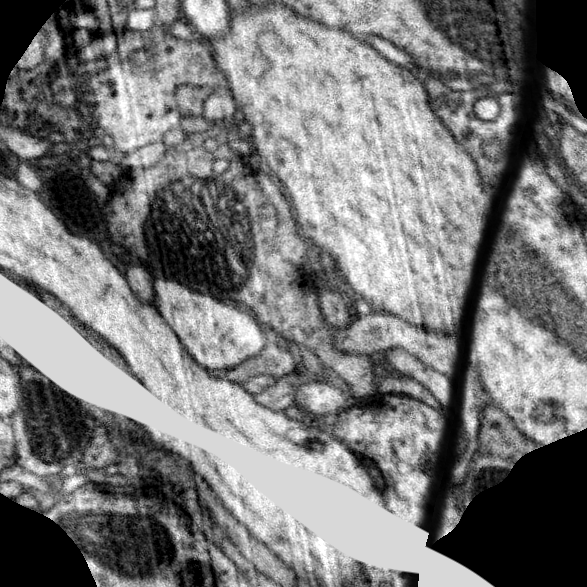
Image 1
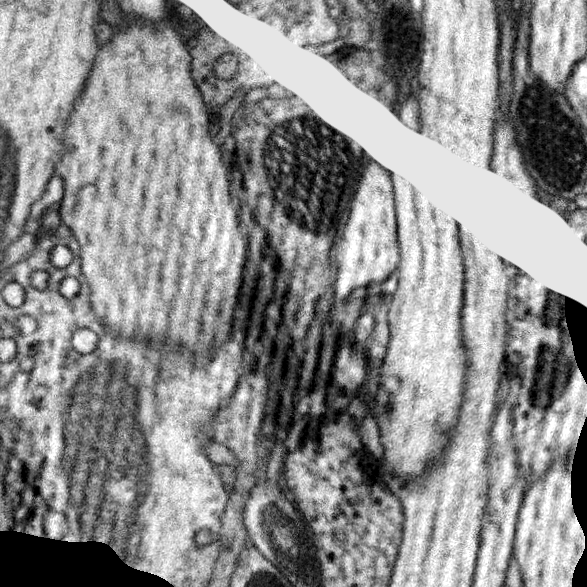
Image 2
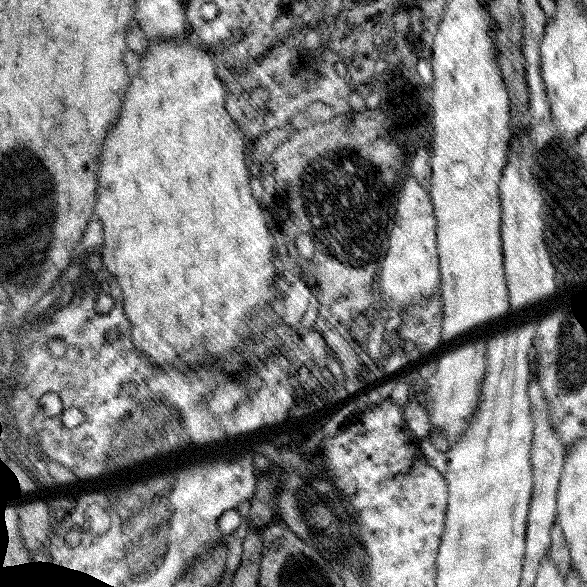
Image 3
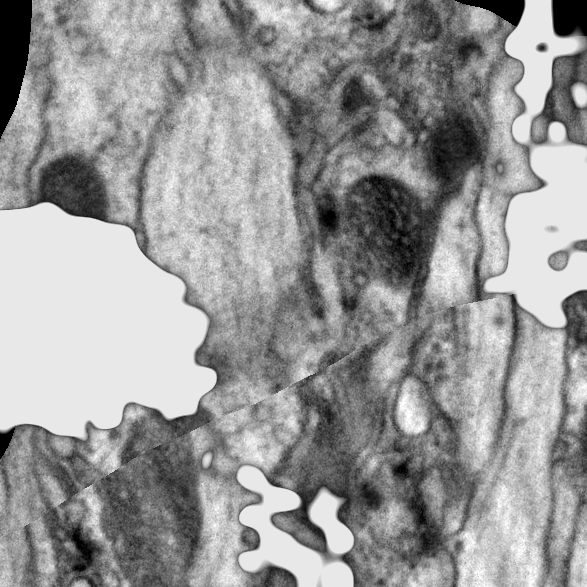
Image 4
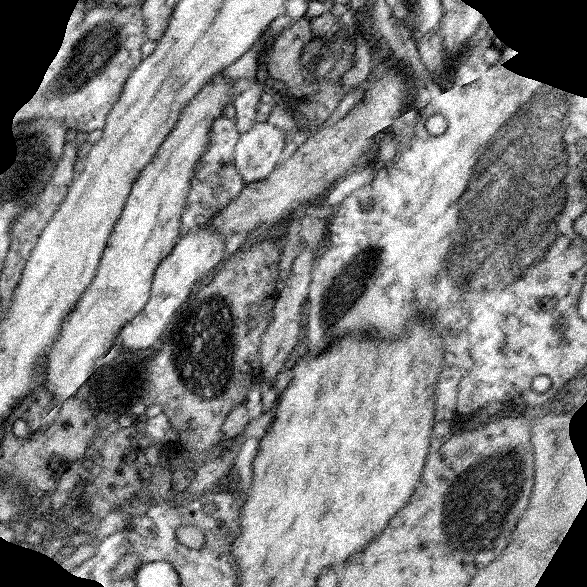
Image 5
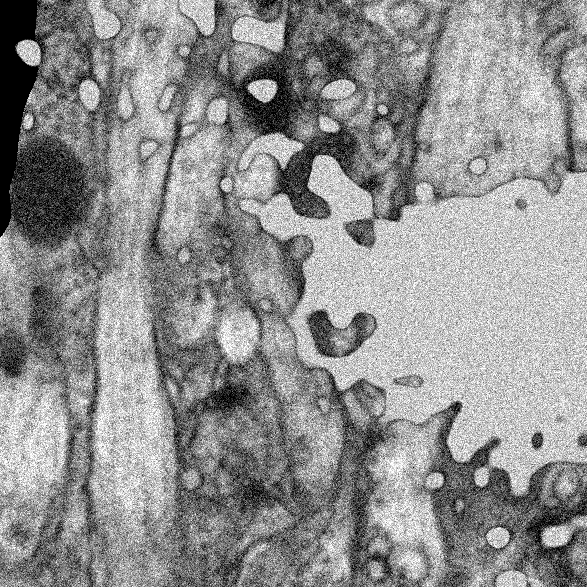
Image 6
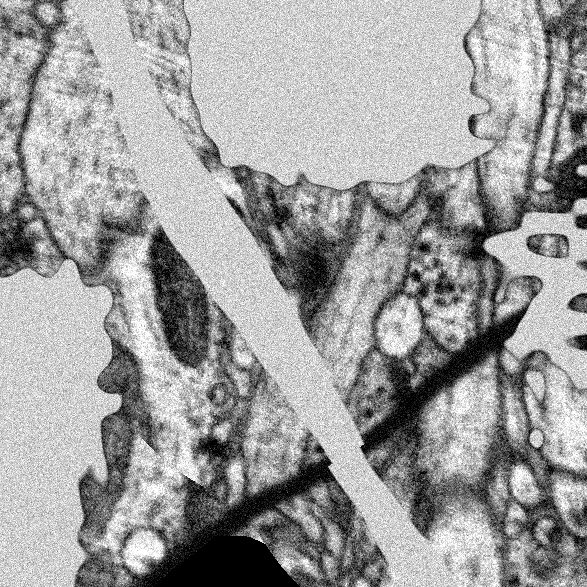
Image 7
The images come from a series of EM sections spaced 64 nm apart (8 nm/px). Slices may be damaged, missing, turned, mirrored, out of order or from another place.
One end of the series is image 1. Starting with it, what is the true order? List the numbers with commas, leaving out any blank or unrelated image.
1, 2, 3, 4, 5, 6, 7

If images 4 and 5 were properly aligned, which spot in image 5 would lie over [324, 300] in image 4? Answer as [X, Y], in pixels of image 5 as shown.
[296, 307]

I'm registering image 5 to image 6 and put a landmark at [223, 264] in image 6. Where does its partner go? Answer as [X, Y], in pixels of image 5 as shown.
[202, 203]

